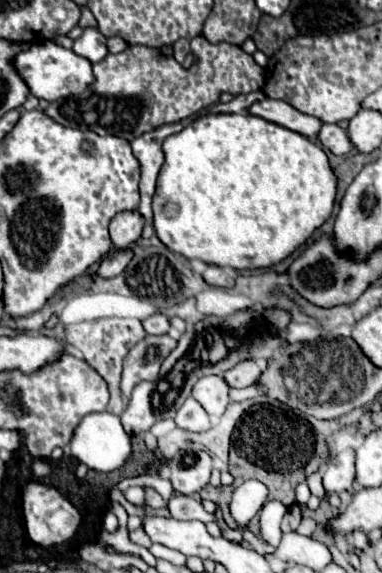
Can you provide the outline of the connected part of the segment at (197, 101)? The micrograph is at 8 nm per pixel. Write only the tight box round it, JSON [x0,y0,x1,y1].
[45,35,265,141]

